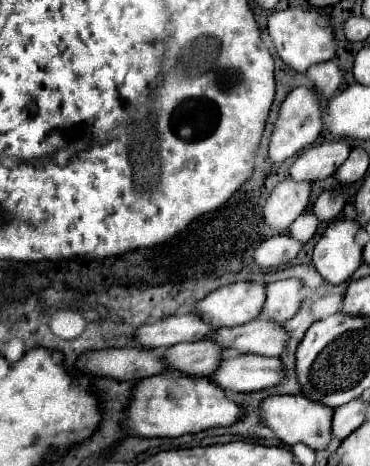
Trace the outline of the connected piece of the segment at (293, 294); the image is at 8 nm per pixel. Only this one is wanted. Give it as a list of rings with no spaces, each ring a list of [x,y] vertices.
[[[291,278],[291,280],[279,280],[273,284],[267,284],[267,300],[263,306],[263,318],[271,320],[275,324],[283,324],[289,318],[295,316],[295,312],[301,306],[303,292],[301,292],[301,282]]]

